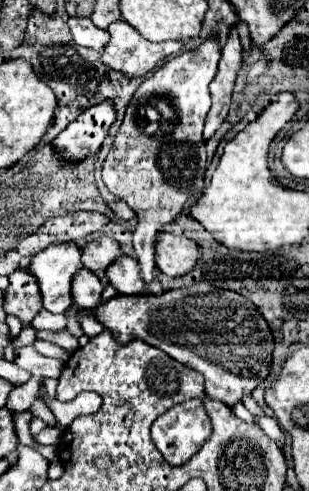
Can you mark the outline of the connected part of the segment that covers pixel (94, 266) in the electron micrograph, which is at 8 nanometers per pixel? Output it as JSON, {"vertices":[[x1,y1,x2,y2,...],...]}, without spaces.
{"vertices":[[101,236,93,242,87,242,81,248,81,252,83,252,83,268,87,268,95,274,103,274,105,268,123,254,121,246,107,236]]}

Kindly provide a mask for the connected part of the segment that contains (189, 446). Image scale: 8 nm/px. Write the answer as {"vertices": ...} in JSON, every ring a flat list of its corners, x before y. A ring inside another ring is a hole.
{"vertices":[[187,400,179,406,173,406,165,414,161,414,155,420,155,424,151,426,151,438,153,438,155,446,159,448,163,458,173,466,185,464,203,446,203,442,209,438,209,434,211,434,211,422,209,422,209,416,207,416,201,400]]}

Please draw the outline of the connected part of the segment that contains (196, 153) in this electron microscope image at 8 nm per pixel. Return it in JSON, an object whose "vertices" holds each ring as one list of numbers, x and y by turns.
{"vertices":[[209,36,205,42,193,50,183,52,167,60,151,78,143,80,131,98,121,128,115,134,113,148,103,162,103,182,117,198,125,200,137,214,137,230,133,234,133,248,137,252,137,262,141,266,141,276,145,282,145,294,151,294,149,286,155,280,155,236,163,230,169,220,177,218,183,210,183,204,189,196,201,192,205,176,205,140,203,140,203,122,211,108,209,84,217,74,217,64,221,60,219,38]]}

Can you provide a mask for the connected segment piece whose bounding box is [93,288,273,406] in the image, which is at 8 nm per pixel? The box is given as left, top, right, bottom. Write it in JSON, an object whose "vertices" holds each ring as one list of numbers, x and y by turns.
{"vertices":[[179,288,179,290,167,290,161,296,145,296,145,294,115,296,99,304,93,310,93,316,105,326,105,330,115,334,115,340,119,340,119,344,127,344,129,340,139,338,167,352,173,360,179,360,181,364,201,372,205,376,207,396,221,400,227,406,241,402,241,396,251,394,269,374,269,364,271,364,271,354,273,354,271,330,267,328,267,322,263,320,261,312,247,298,231,290,215,288,207,294,199,294,199,292,193,294,193,292]]}

